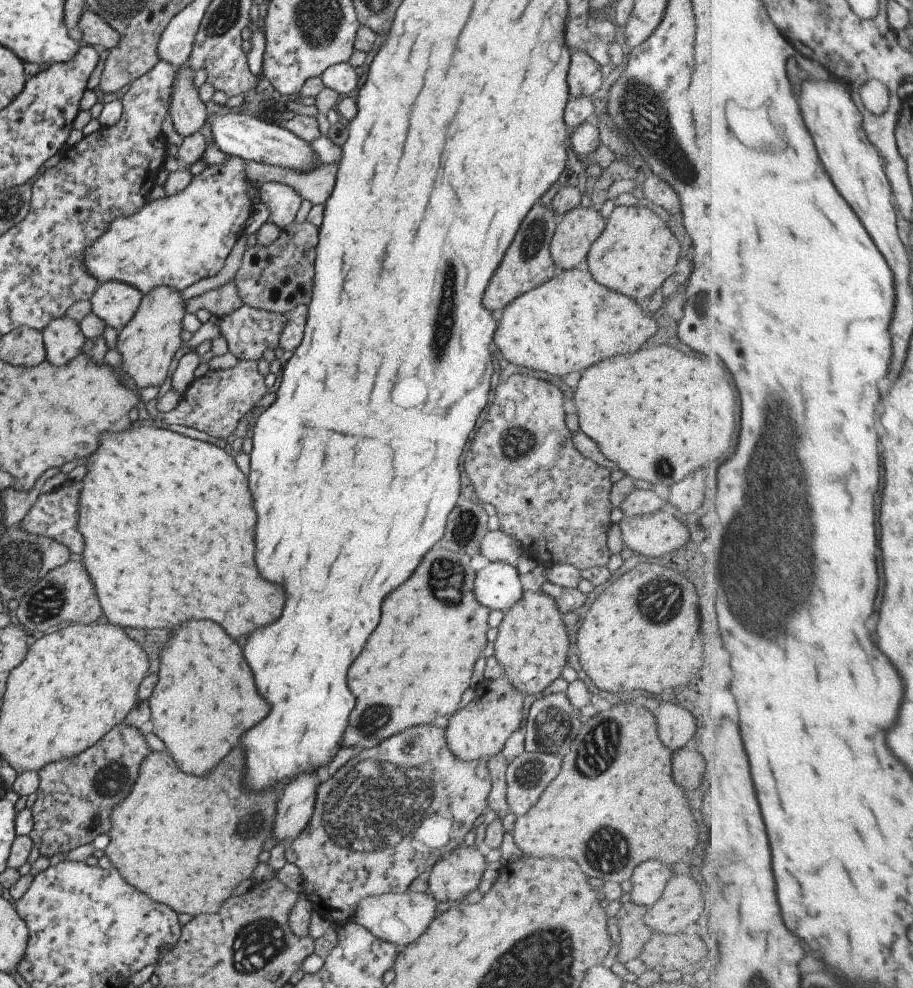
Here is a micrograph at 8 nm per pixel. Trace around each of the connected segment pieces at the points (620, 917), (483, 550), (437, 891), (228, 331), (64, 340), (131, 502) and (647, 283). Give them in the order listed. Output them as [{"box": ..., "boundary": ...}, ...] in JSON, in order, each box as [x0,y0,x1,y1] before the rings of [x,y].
[{"box":[614,901,651,964],"boundary":[[[631,901],[622,904],[614,916],[619,929],[619,949],[615,962],[625,964],[627,961],[639,958],[643,946],[651,938],[651,930],[643,923],[647,907],[639,907]]]},{"box":[479,530,523,566],"boundary":[[[495,530],[487,531],[483,540],[479,544],[479,553],[484,556],[489,563],[500,561],[515,566],[517,556],[523,552],[520,543],[515,538],[510,538],[507,534]]]},{"box":[425,846,486,905],"boundary":[[[459,846],[449,855],[442,857],[432,865],[425,879],[428,883],[427,894],[435,902],[447,902],[450,905],[465,903],[467,892],[477,890],[480,878],[486,870],[485,858],[473,846]]]},{"box":[219,305,286,362],"boundary":[[[242,305],[233,310],[231,314],[219,316],[220,336],[225,340],[228,352],[238,361],[257,362],[263,356],[265,350],[275,350],[278,347],[278,339],[281,330],[285,327],[286,316],[262,309],[250,308]]]},{"box":[40,316,87,366],"boundary":[[[65,316],[48,322],[40,334],[45,348],[44,359],[51,366],[69,364],[87,346],[78,324]]]},{"box":[77,426,283,638],"boundary":[[[129,426],[125,432],[101,432],[97,450],[89,456],[85,462],[85,476],[81,480],[81,492],[77,502],[77,530],[83,538],[83,552],[81,562],[87,570],[89,580],[93,582],[95,594],[101,612],[108,623],[119,626],[131,626],[131,628],[163,628],[169,630],[177,626],[179,622],[185,622],[189,618],[205,618],[219,624],[231,638],[245,636],[253,628],[265,626],[273,622],[283,606],[283,590],[279,586],[273,586],[265,582],[257,572],[253,564],[253,524],[255,524],[255,512],[251,508],[251,496],[247,490],[247,478],[239,472],[239,468],[233,464],[233,458],[227,456],[225,450],[219,446],[193,440],[155,426]]]},{"box":[584,206,685,304],"boundary":[[[615,206],[601,235],[591,244],[584,267],[594,282],[643,304],[639,300],[646,302],[659,284],[673,274],[684,249],[685,244],[673,238],[663,220],[645,206]]]}]

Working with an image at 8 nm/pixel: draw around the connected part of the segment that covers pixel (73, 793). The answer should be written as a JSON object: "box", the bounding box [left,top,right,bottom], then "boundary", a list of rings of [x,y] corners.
{"box":[27,722,149,857],"boundary":[[[121,722],[111,728],[96,744],[80,754],[66,760],[45,764],[37,771],[39,778],[35,792],[37,798],[30,809],[33,830],[27,836],[31,838],[32,846],[38,847],[39,856],[51,857],[54,854],[70,851],[75,847],[91,843],[97,835],[107,833],[111,826],[111,820],[109,820],[111,810],[131,792],[139,776],[139,764],[147,754],[149,754],[149,746],[143,738],[143,733]]]}

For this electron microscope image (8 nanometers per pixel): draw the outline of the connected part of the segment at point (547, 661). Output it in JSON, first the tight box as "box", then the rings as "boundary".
{"box":[493,590,568,696],"boundary":[[[525,590],[515,606],[503,612],[503,620],[497,626],[497,637],[494,641],[493,656],[501,666],[511,688],[519,690],[523,696],[541,694],[549,684],[560,677],[562,668],[567,665],[568,638],[555,602],[547,594]]]}

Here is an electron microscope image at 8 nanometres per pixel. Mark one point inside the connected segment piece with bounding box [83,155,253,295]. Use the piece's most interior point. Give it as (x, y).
(175, 241)

